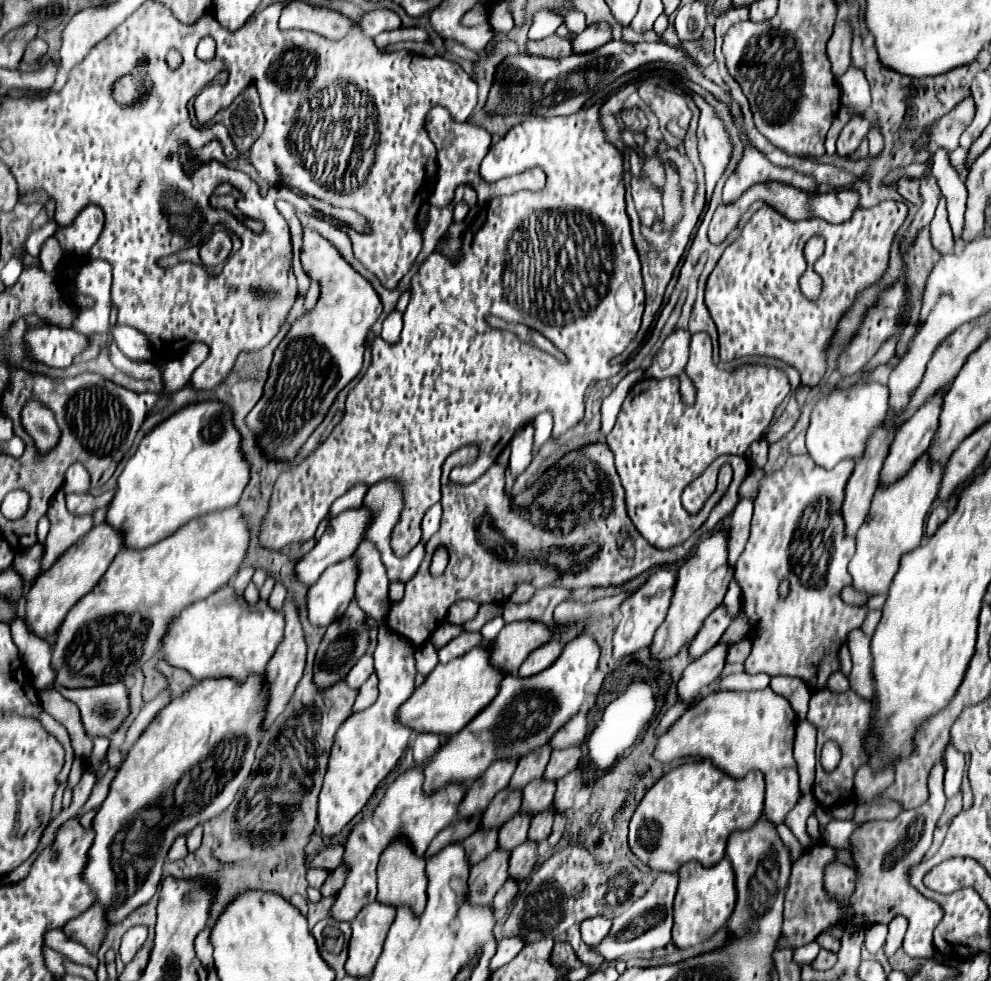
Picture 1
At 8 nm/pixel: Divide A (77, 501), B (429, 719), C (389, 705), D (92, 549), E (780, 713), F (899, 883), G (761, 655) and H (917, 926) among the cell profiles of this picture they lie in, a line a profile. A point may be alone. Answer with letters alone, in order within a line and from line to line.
A
B
C
D
E
F H
G

